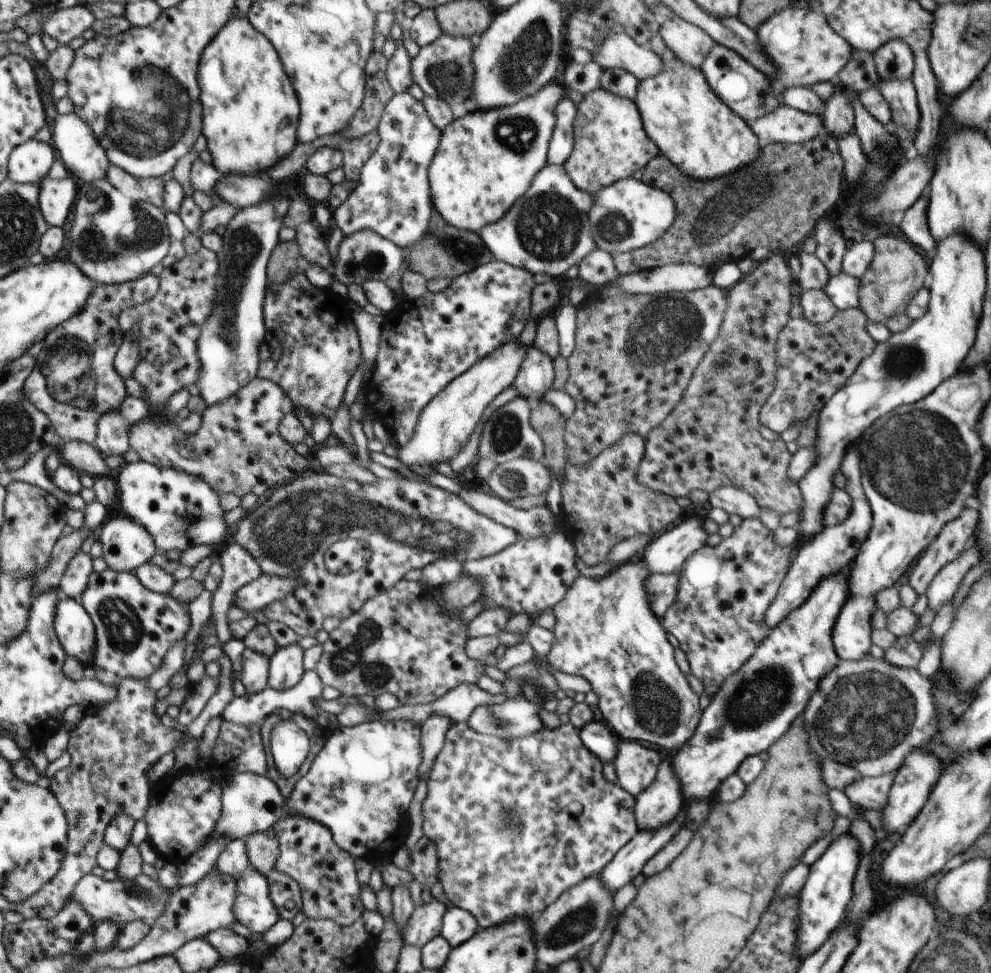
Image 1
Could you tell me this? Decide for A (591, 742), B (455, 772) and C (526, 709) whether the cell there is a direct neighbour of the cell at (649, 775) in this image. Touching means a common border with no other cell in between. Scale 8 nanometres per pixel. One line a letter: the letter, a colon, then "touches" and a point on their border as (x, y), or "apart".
A: touches (617, 750)
B: touches (643, 789)
C: apart

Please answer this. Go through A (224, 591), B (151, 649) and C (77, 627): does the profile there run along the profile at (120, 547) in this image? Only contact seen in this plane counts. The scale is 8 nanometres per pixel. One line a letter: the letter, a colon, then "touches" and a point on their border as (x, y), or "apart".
A: apart
B: touches (120, 570)
C: apart

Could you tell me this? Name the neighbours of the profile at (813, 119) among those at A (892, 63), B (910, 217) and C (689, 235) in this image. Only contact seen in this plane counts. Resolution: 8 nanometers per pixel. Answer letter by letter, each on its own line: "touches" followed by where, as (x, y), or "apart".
A: apart
B: apart
C: touches (792, 142)

